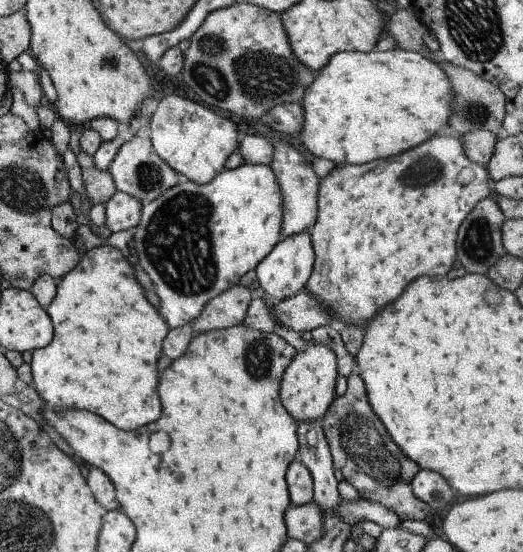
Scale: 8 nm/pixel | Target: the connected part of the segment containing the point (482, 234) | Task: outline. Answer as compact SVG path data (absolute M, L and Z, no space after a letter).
M494 196L480 200L465 217L457 236L457 260L467 273L487 274L489 268L506 253L502 243L502 224L506 219Z

